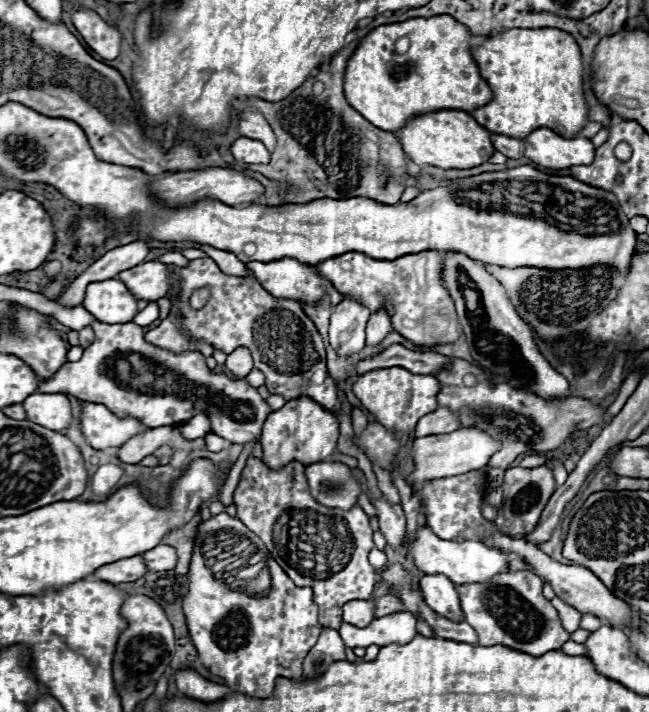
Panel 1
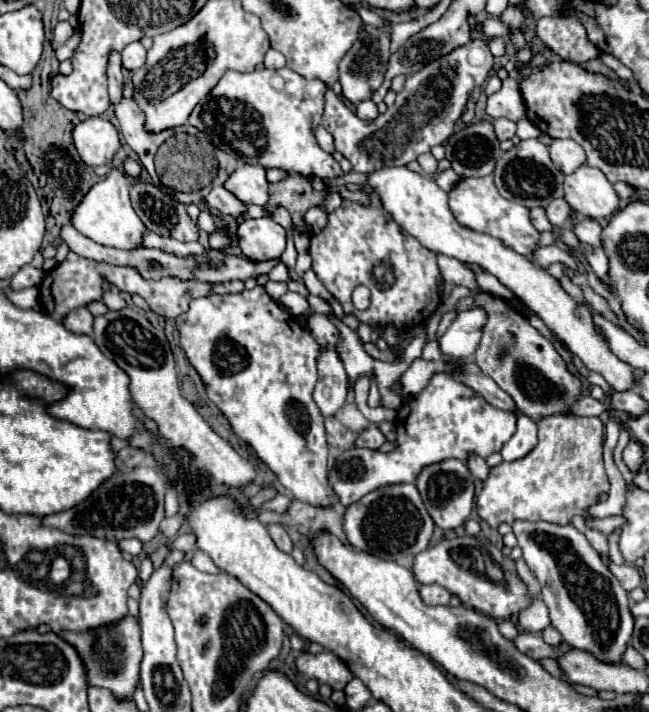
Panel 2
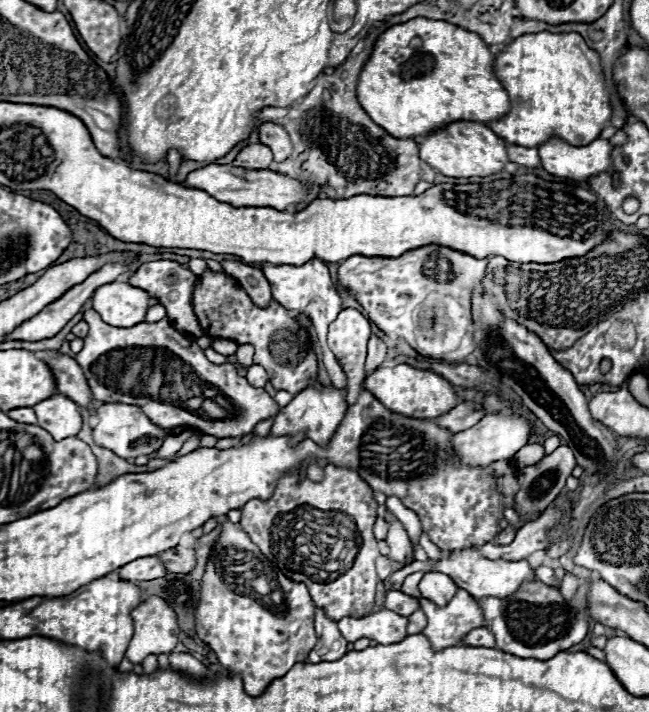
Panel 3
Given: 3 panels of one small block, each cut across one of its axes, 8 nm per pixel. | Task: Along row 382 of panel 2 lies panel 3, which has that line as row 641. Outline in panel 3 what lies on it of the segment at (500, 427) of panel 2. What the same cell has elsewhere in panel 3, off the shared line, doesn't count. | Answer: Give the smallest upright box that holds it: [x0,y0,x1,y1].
[420,588,486,652]

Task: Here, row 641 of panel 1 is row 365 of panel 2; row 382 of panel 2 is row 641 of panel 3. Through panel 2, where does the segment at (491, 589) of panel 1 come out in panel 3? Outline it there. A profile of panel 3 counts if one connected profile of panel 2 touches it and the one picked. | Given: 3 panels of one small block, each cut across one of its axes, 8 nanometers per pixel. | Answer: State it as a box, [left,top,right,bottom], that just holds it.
[478,580,590,660]

